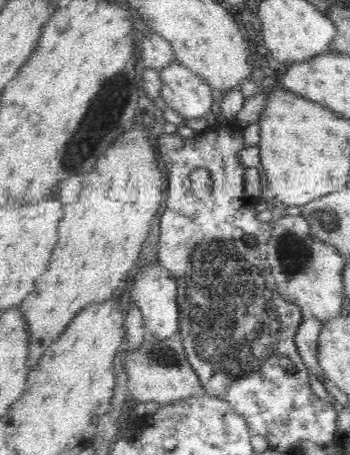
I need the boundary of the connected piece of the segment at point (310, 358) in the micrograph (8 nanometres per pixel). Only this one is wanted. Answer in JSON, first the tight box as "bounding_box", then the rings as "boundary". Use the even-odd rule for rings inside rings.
{"bounding_box":[295,316,327,382],"boundary":[[[305,316],[299,330],[297,330],[295,343],[297,343],[297,348],[307,369],[317,376],[319,382],[327,382],[327,375],[319,362],[319,334],[321,334],[321,330],[323,330],[323,323],[320,320]]]}

